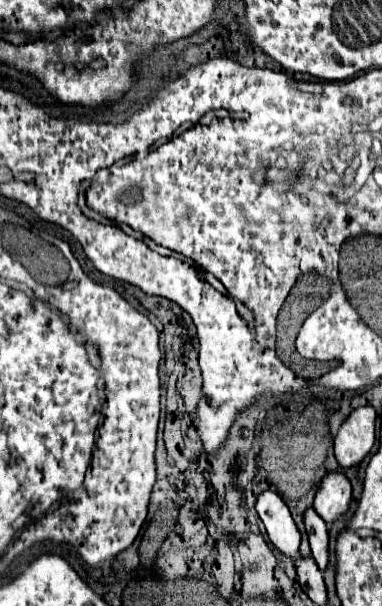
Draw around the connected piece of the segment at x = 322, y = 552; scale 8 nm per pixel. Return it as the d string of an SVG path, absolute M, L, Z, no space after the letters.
M309 507L303 515L303 521L305 521L305 529L307 529L307 535L309 535L309 543L311 543L311 551L313 551L313 557L319 565L321 571L325 571L327 567L327 561L329 561L329 553L327 553L327 547L329 547L329 535L327 535L327 525L321 517L317 517L317 511L313 507Z

